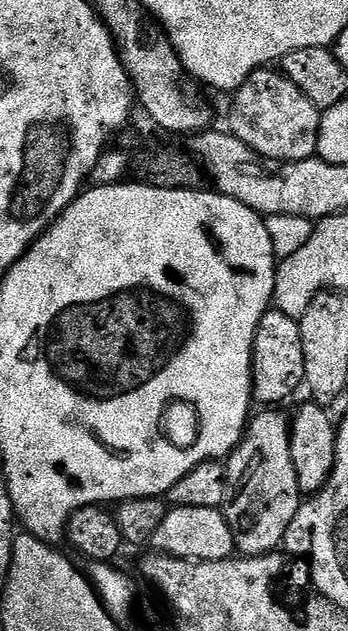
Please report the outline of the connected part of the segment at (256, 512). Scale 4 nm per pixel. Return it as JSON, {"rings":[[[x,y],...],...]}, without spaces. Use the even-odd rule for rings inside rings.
{"rings":[[[280,409],[261,411],[264,411],[261,415],[251,416],[243,439],[226,460],[230,500],[226,507],[226,518],[231,525],[236,551],[245,558],[277,550],[302,502],[291,461],[289,416],[284,416]]]}

